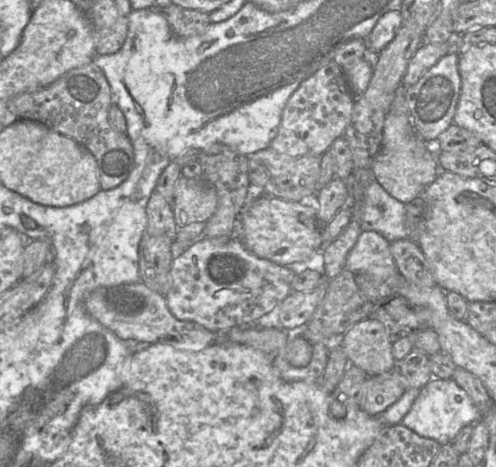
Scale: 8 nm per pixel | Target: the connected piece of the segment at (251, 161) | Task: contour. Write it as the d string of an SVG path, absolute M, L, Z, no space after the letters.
M270 147L264 148L248 157L248 174L252 193L266 194L286 201L312 204L316 196L316 184L320 176L321 157L292 157L279 153Z

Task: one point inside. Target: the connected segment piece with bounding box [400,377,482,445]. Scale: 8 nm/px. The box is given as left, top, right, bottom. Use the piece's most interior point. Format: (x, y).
(442, 408)

